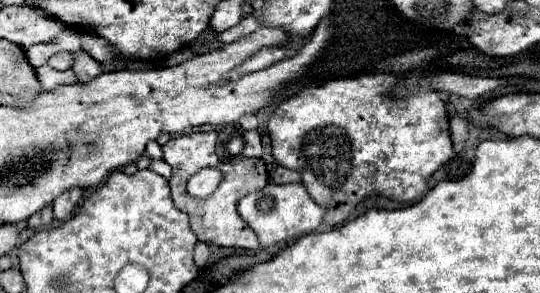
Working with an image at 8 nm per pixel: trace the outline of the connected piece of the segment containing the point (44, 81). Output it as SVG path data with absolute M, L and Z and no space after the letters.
M39 67L35 69L38 80L43 89L52 91L56 85L68 85L77 83L77 77L72 69L56 71L52 67Z

